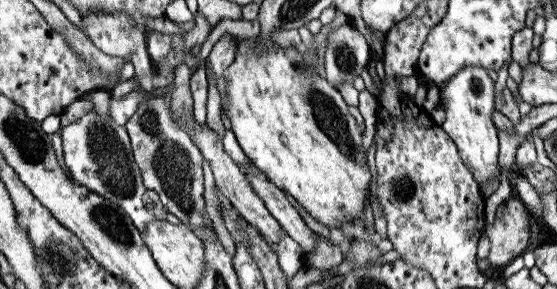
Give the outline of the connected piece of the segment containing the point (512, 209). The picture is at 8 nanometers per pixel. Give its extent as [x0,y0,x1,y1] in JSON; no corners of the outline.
[486,198,530,272]

